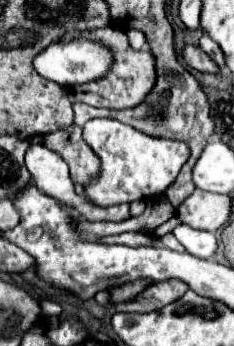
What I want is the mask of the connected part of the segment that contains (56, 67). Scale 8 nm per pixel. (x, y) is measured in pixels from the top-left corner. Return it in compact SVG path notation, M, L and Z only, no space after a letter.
M94 41L54 43L42 53L38 53L38 57L34 57L34 69L40 73L40 77L48 77L50 81L56 81L58 85L64 85L64 87L102 77L110 67L110 63L112 63L110 51L102 47L102 43L94 43Z

